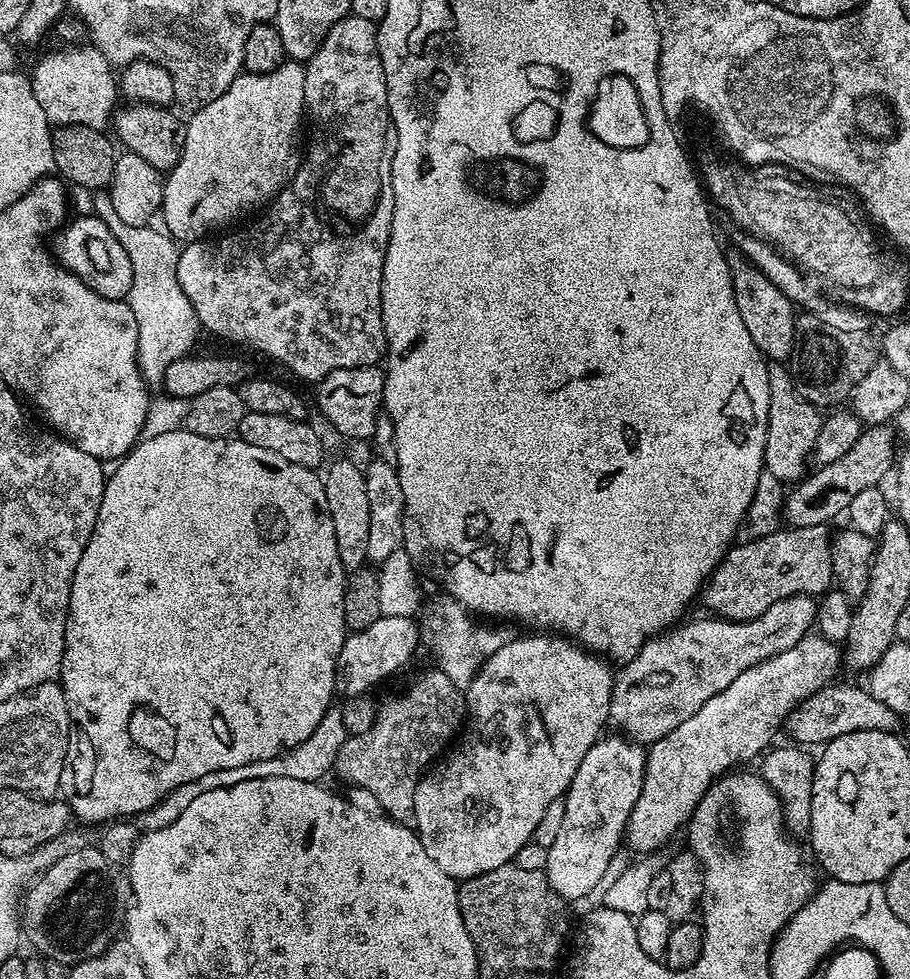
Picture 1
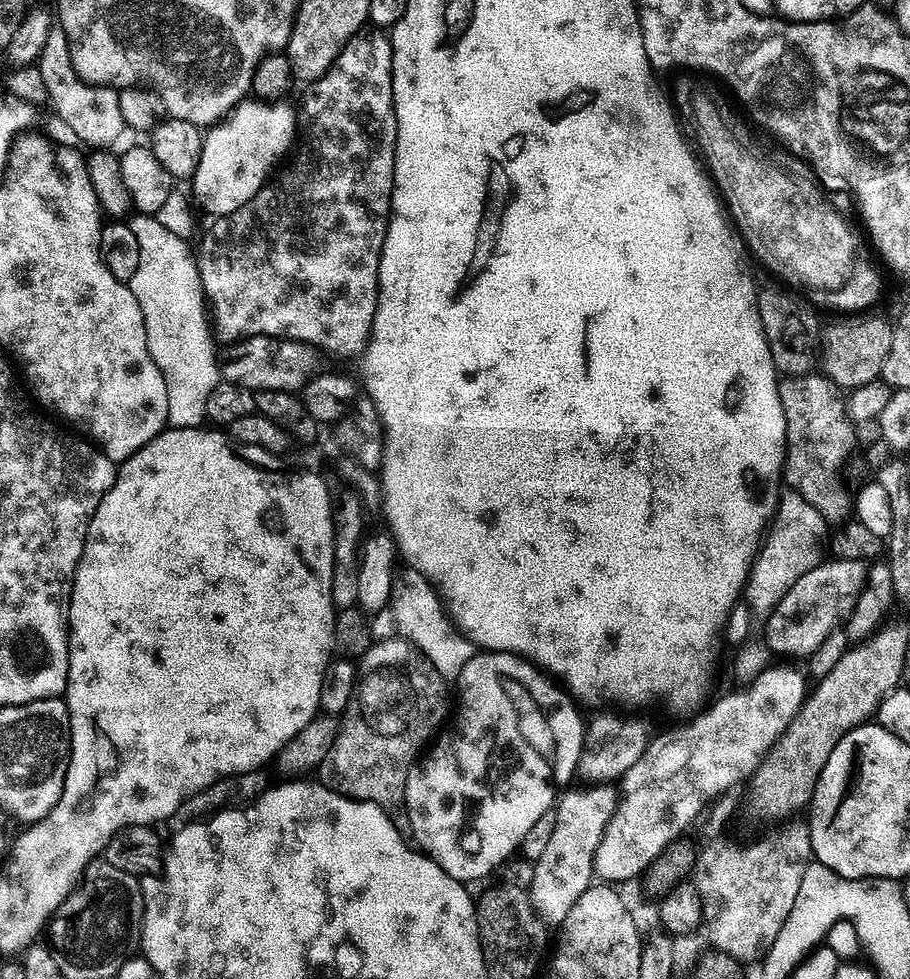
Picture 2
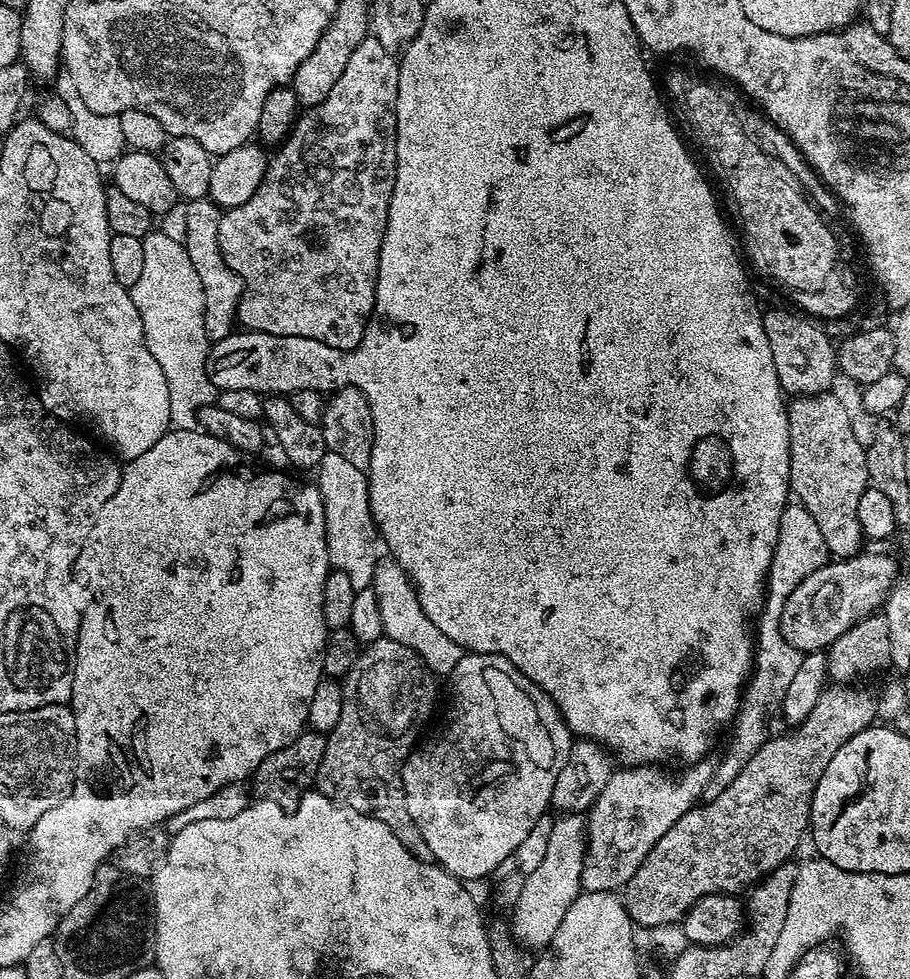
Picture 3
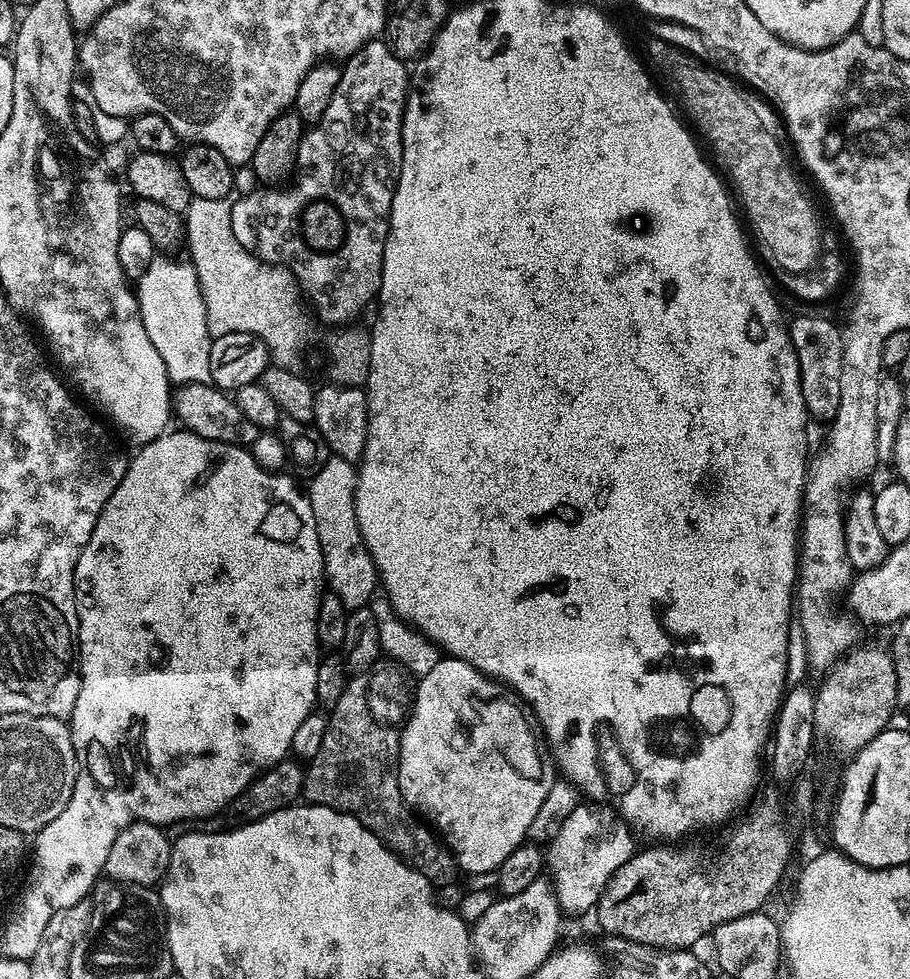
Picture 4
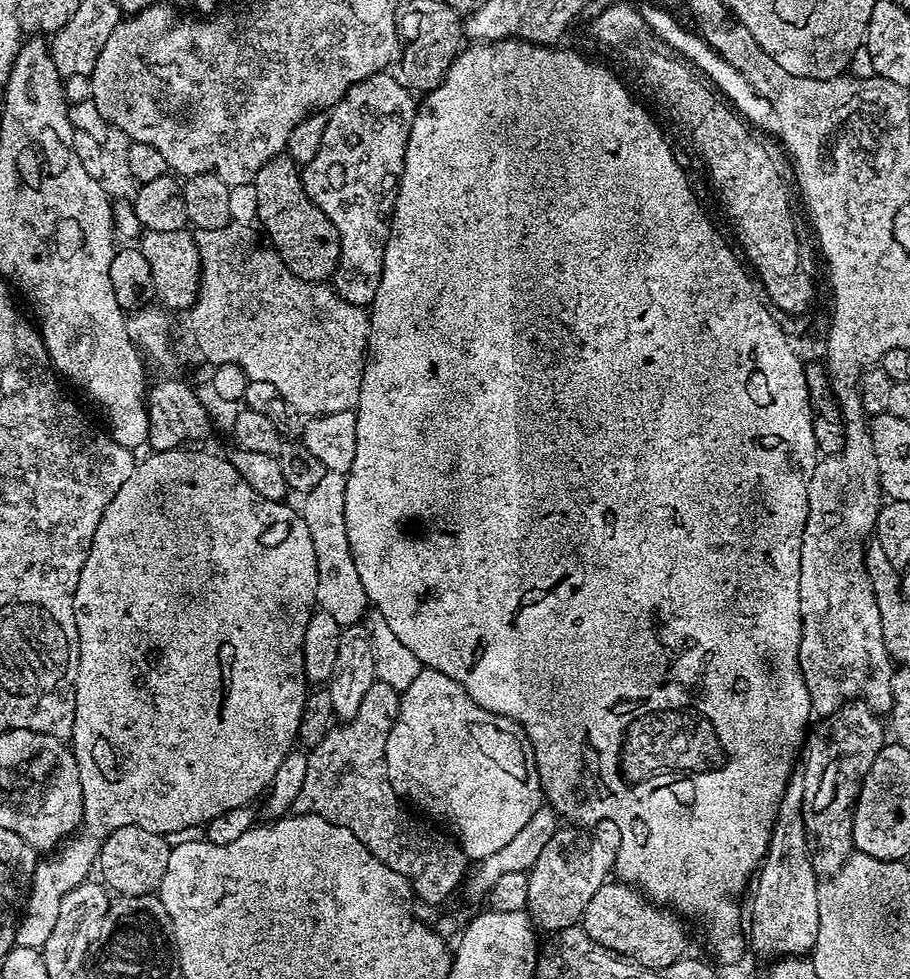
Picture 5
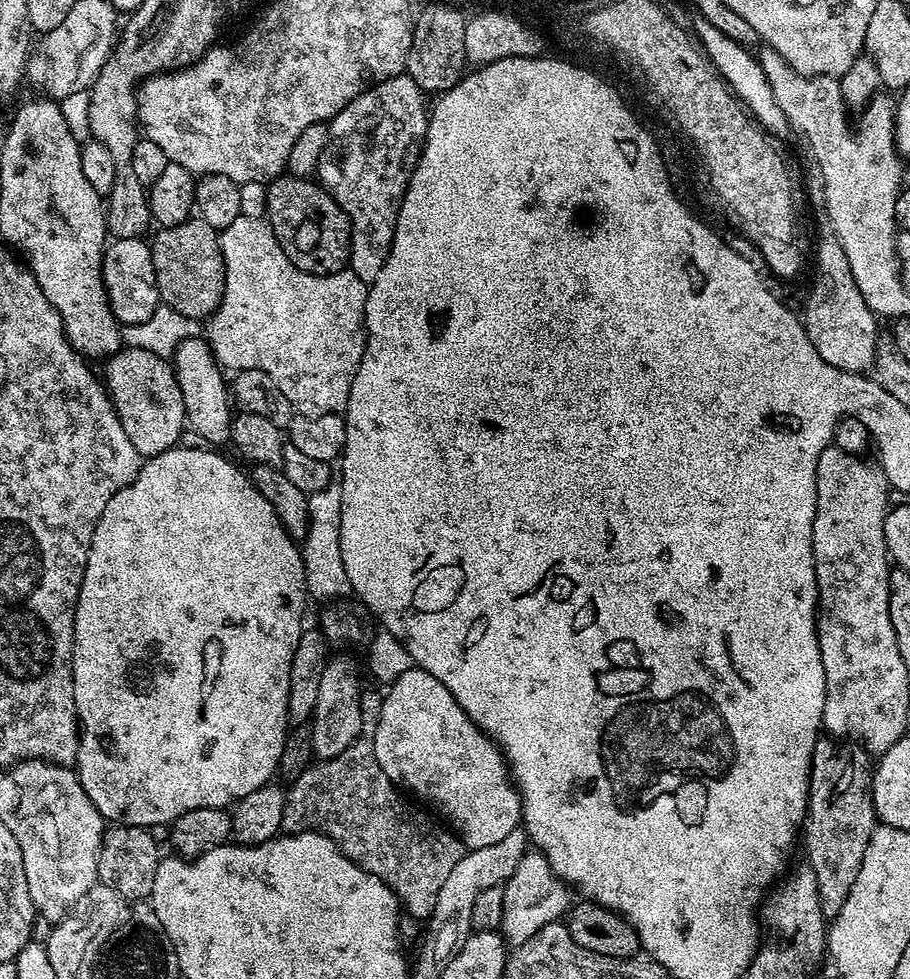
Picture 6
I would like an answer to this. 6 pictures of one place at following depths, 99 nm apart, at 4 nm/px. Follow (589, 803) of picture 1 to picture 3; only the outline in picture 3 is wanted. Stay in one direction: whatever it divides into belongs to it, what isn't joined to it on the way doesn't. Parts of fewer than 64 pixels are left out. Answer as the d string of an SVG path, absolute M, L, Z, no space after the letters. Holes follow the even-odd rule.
M564 814L553 819L548 844L550 846L546 849L546 858L542 858L534 874L524 877L522 894L510 909L512 938L528 950L543 950L551 944L554 930L558 930L566 910L570 910L570 906L582 891L580 879L586 847L585 817L580 814Z

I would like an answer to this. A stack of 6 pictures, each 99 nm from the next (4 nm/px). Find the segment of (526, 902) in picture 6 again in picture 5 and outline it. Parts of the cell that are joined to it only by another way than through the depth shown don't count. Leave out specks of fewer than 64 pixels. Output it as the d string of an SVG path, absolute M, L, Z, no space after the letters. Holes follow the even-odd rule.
M607 818L598 821L588 836L575 848L560 834L546 842L538 860L528 873L528 903L526 911L545 933L561 932L580 923L580 916L586 910L586 902L609 879L616 861L616 850L620 844L618 826Z

